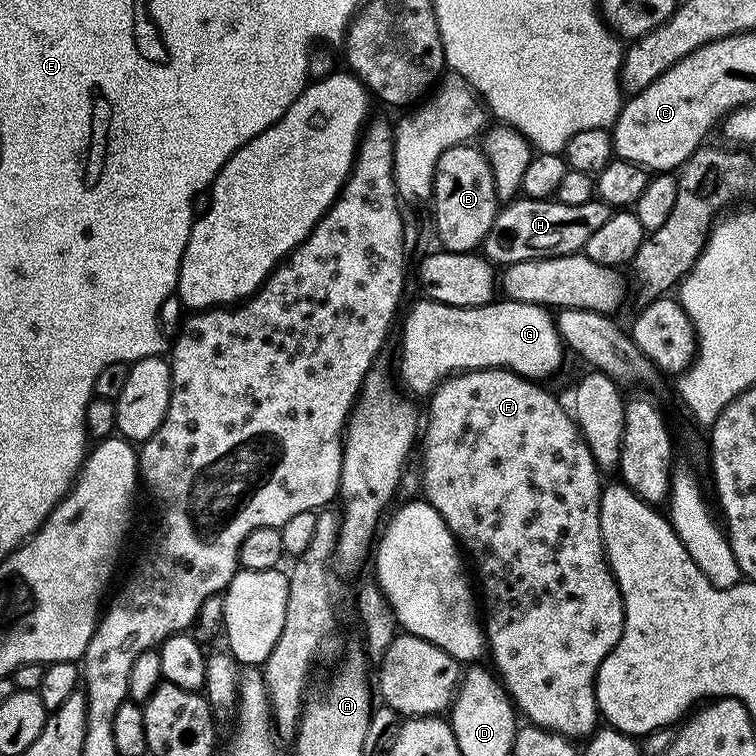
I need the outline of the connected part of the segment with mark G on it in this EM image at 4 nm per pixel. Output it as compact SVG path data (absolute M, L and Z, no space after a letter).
M420 298L405 314L404 329L400 332L400 380L410 391L427 397L449 376L457 372L476 372L480 368L503 368L520 376L541 378L563 362L564 352L566 345L556 329L556 317L541 304L496 298L490 304L459 308Z

